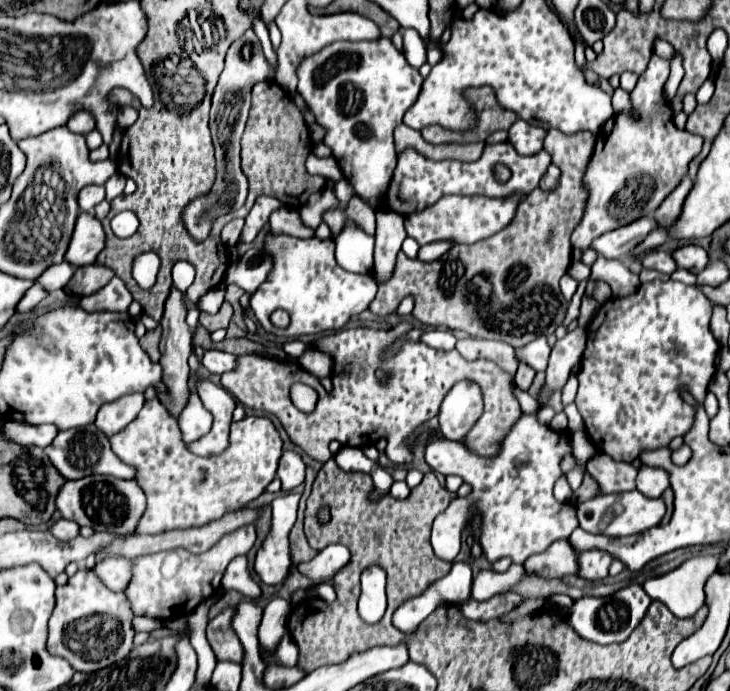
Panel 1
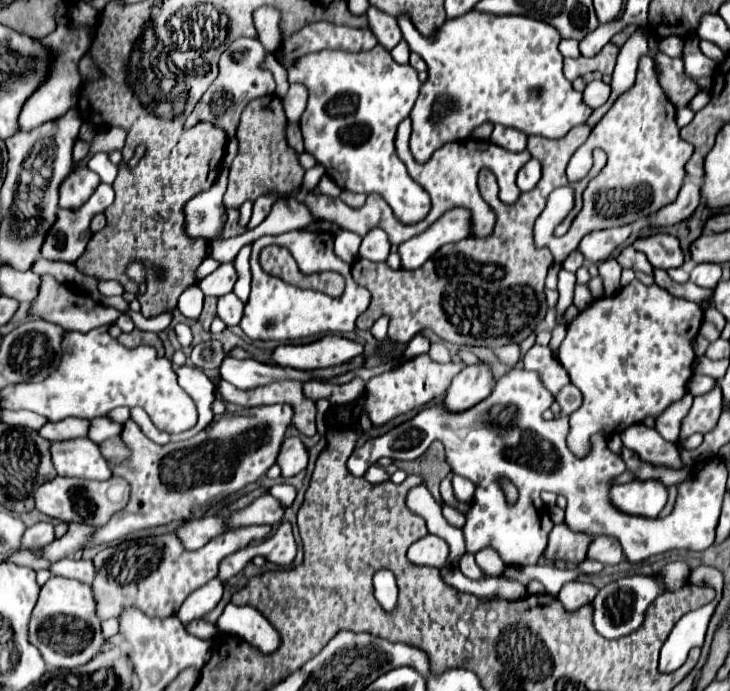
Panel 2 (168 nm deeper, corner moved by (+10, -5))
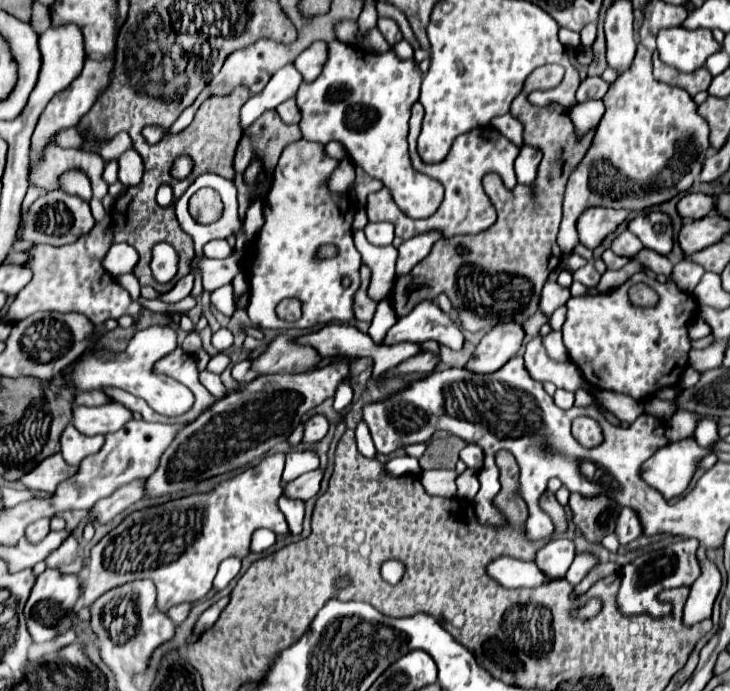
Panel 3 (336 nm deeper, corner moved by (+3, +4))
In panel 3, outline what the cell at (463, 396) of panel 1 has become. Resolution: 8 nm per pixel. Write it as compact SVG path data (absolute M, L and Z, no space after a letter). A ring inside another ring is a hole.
M497 324L477 344L465 368L473 374L493 374L507 364L519 350L523 340L521 324Z

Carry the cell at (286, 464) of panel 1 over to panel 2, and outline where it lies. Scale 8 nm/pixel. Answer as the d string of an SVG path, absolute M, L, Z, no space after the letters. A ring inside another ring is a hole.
M288 437L282 443L278 463L282 467L282 477L286 477L286 479L300 473L302 469L306 469L306 465L308 465L308 447L304 445L304 441L300 437Z

